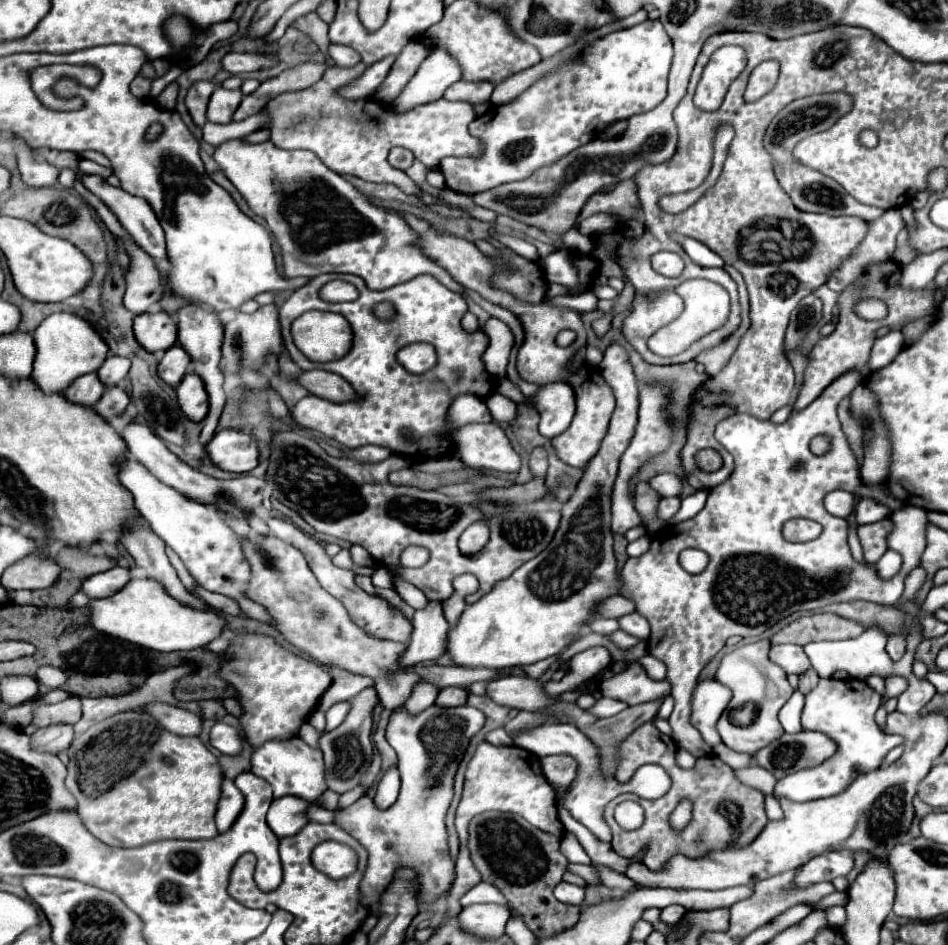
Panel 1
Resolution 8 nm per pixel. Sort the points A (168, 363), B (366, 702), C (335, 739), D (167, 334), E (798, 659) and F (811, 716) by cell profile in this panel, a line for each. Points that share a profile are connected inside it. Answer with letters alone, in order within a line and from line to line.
A
B C
D
E
F

